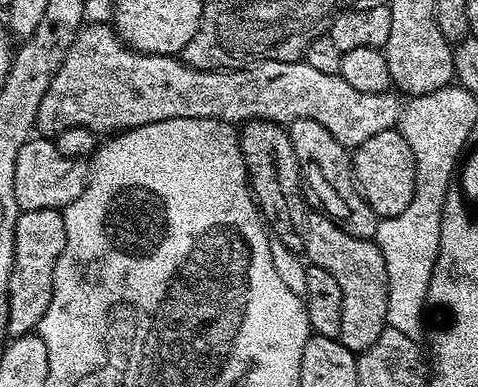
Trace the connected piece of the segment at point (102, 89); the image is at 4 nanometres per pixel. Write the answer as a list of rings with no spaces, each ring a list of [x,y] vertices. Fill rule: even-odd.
[[[94,22],[81,26],[66,52],[66,60],[62,60],[58,72],[50,80],[50,88],[46,88],[42,104],[38,104],[35,129],[41,135],[55,136],[66,132],[66,128],[81,126],[93,130],[97,136],[108,136],[113,132],[133,130],[135,126],[154,124],[158,120],[179,118],[219,118],[222,122],[233,124],[249,120],[287,124],[301,118],[318,120],[318,124],[322,124],[322,128],[326,128],[338,144],[355,148],[370,140],[370,136],[393,129],[399,123],[401,109],[401,99],[395,93],[357,92],[339,74],[317,72],[303,60],[266,60],[241,70],[199,70],[190,68],[179,57],[170,54],[140,54],[130,50],[111,25]]]

